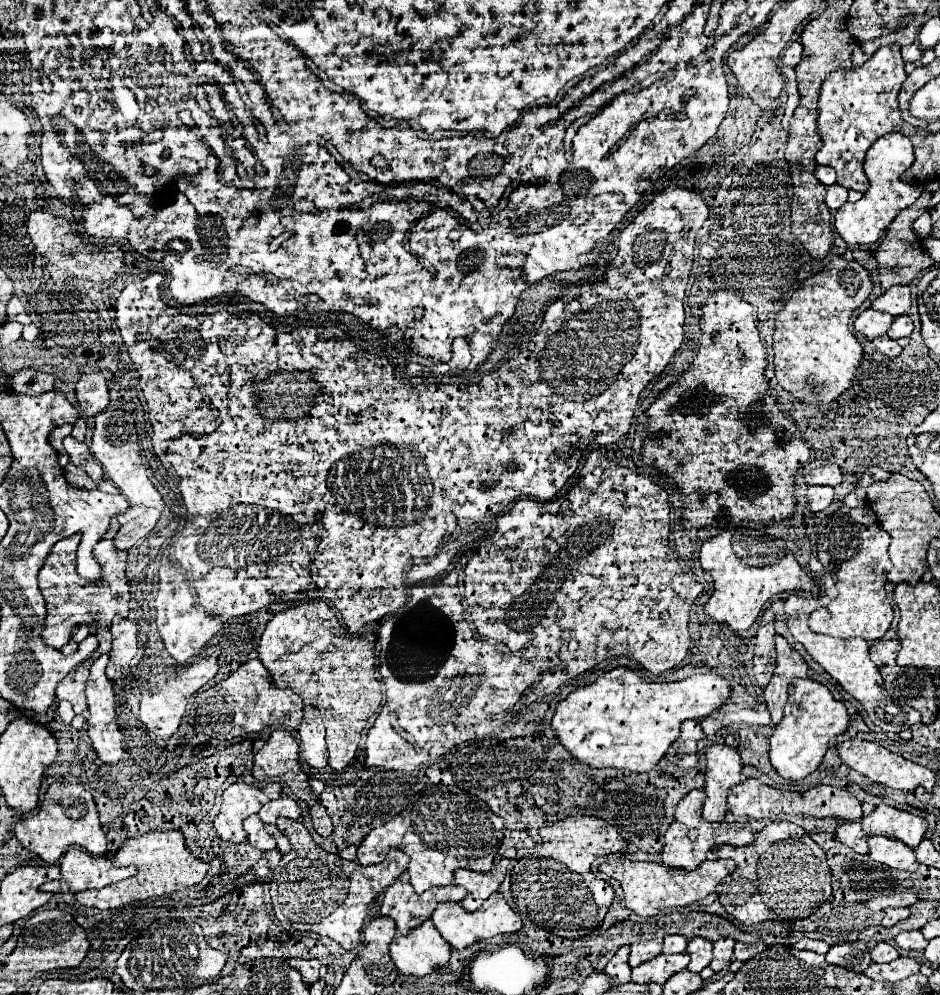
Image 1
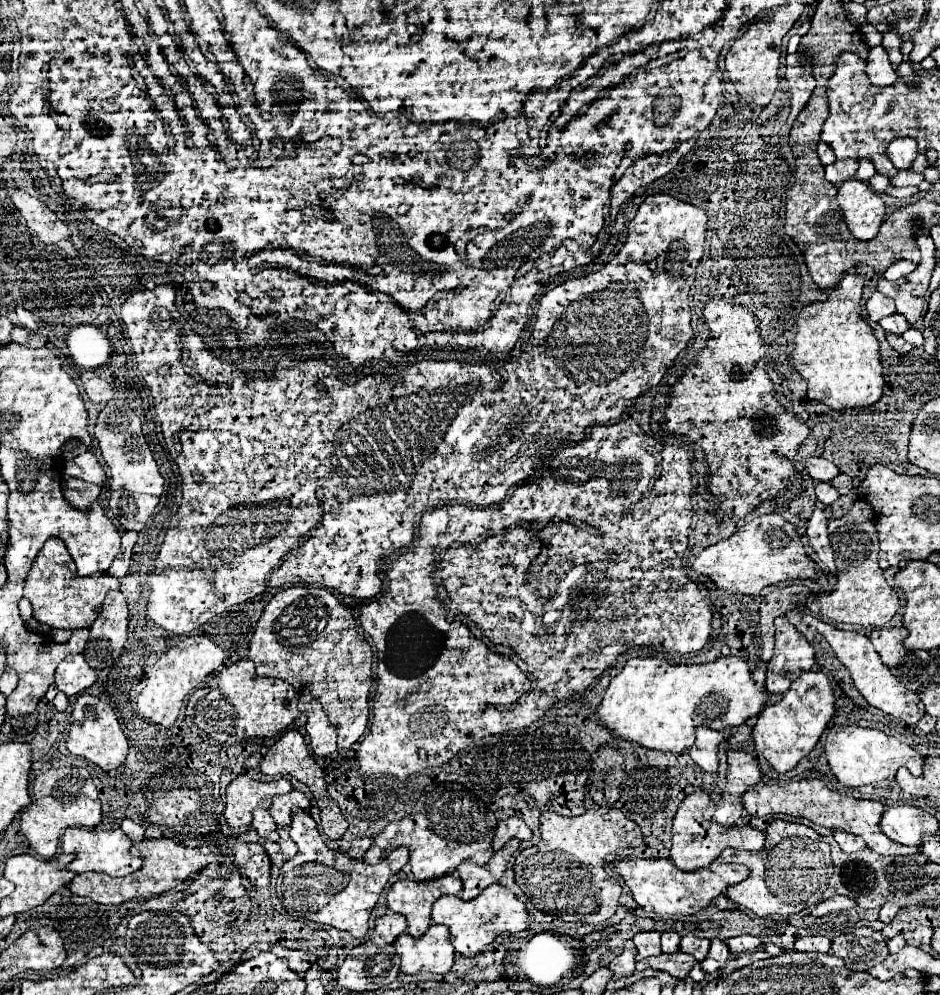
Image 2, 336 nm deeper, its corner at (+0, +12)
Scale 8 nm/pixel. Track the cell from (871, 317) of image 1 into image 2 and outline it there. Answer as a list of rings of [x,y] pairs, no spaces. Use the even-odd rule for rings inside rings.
[[[875,292],[875,294],[867,300],[865,310],[867,310],[867,318],[869,318],[871,322],[879,322],[883,316],[889,316],[889,314],[895,314],[895,312],[897,312],[893,300],[887,298],[887,296],[883,296],[883,294],[879,294],[879,292]]]

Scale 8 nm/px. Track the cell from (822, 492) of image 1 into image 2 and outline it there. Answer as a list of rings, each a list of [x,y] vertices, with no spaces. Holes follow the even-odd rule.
[[[817,484],[815,486],[815,494],[817,498],[823,502],[823,504],[833,504],[837,498],[839,498],[839,492],[831,486],[831,484]]]

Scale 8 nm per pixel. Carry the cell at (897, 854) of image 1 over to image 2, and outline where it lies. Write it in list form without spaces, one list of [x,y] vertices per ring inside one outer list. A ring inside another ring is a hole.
[[[795,780],[785,786],[767,786],[757,784],[749,788],[743,796],[743,806],[751,816],[767,816],[767,814],[785,814],[785,816],[801,816],[811,820],[813,824],[845,830],[849,834],[861,836],[865,844],[883,856],[899,856],[899,854],[915,854],[917,848],[895,844],[887,836],[883,836],[879,828],[879,816],[885,812],[885,806],[875,800],[857,800],[851,796],[841,796],[839,792],[829,790],[821,780]]]

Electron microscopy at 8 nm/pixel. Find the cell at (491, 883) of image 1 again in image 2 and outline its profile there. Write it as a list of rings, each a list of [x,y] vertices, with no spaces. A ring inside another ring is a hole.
[[[495,852],[495,856],[485,866],[477,866],[473,862],[459,864],[457,874],[463,880],[463,890],[461,890],[459,898],[471,900],[471,898],[479,896],[489,884],[499,882],[505,868],[507,868],[507,858],[503,858],[501,852]]]

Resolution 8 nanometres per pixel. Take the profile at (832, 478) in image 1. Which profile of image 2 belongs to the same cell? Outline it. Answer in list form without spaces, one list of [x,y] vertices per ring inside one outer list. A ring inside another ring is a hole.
[[[809,458],[807,468],[811,478],[817,482],[831,482],[839,474],[839,468],[825,458]]]

